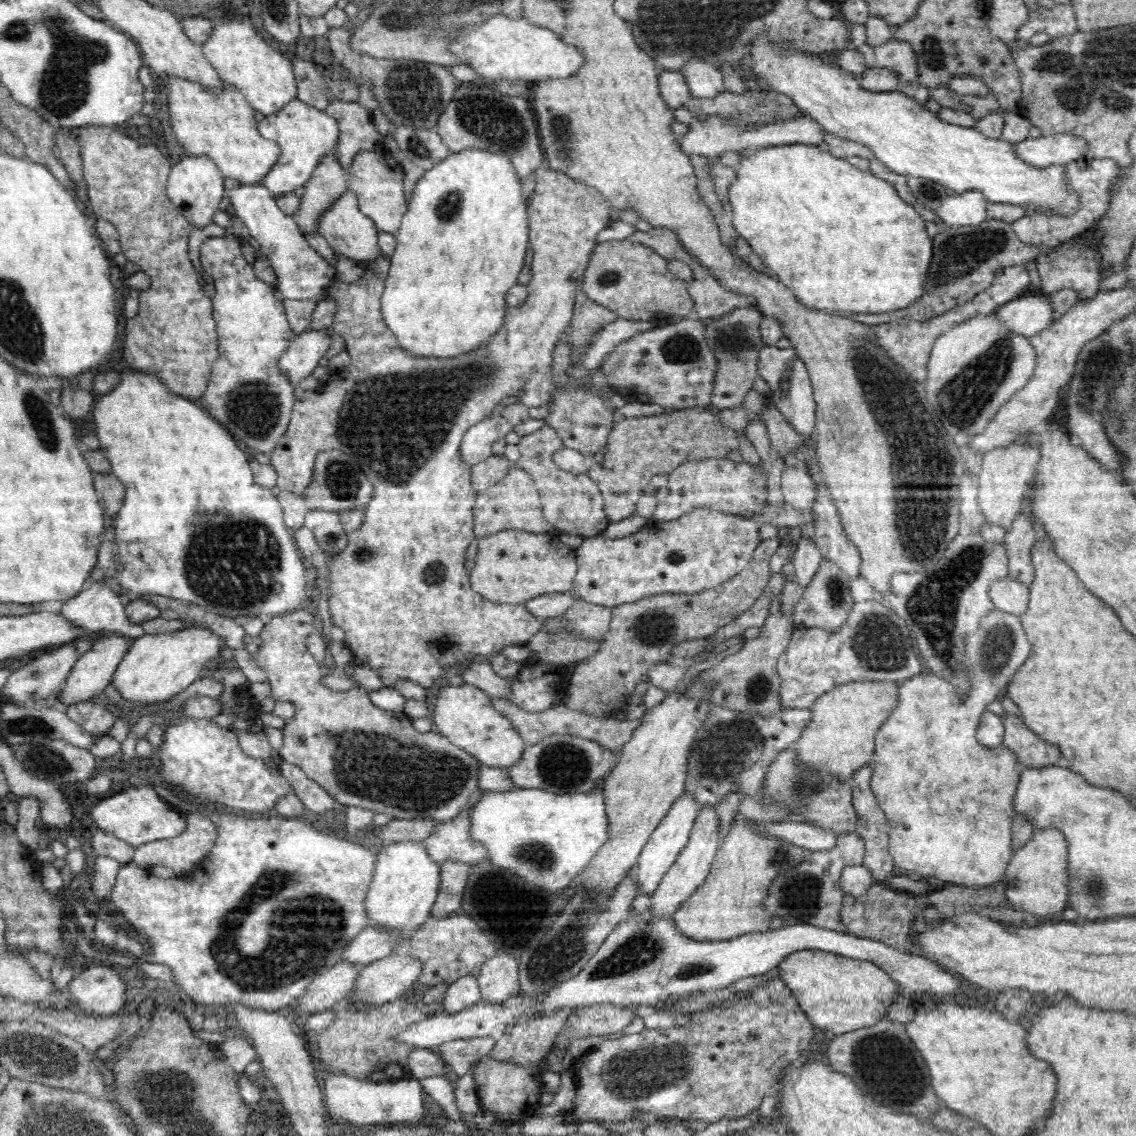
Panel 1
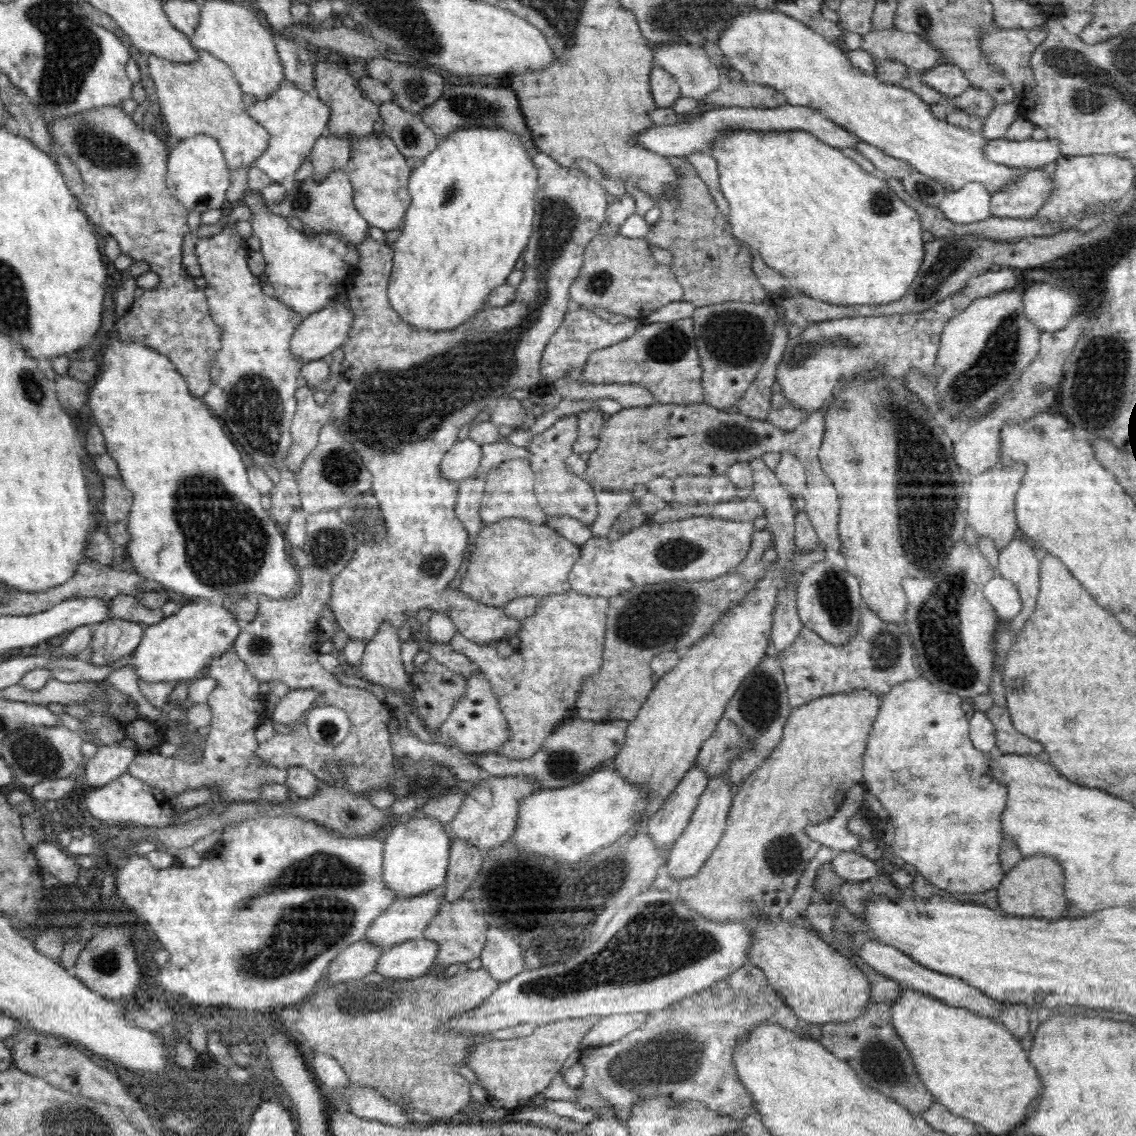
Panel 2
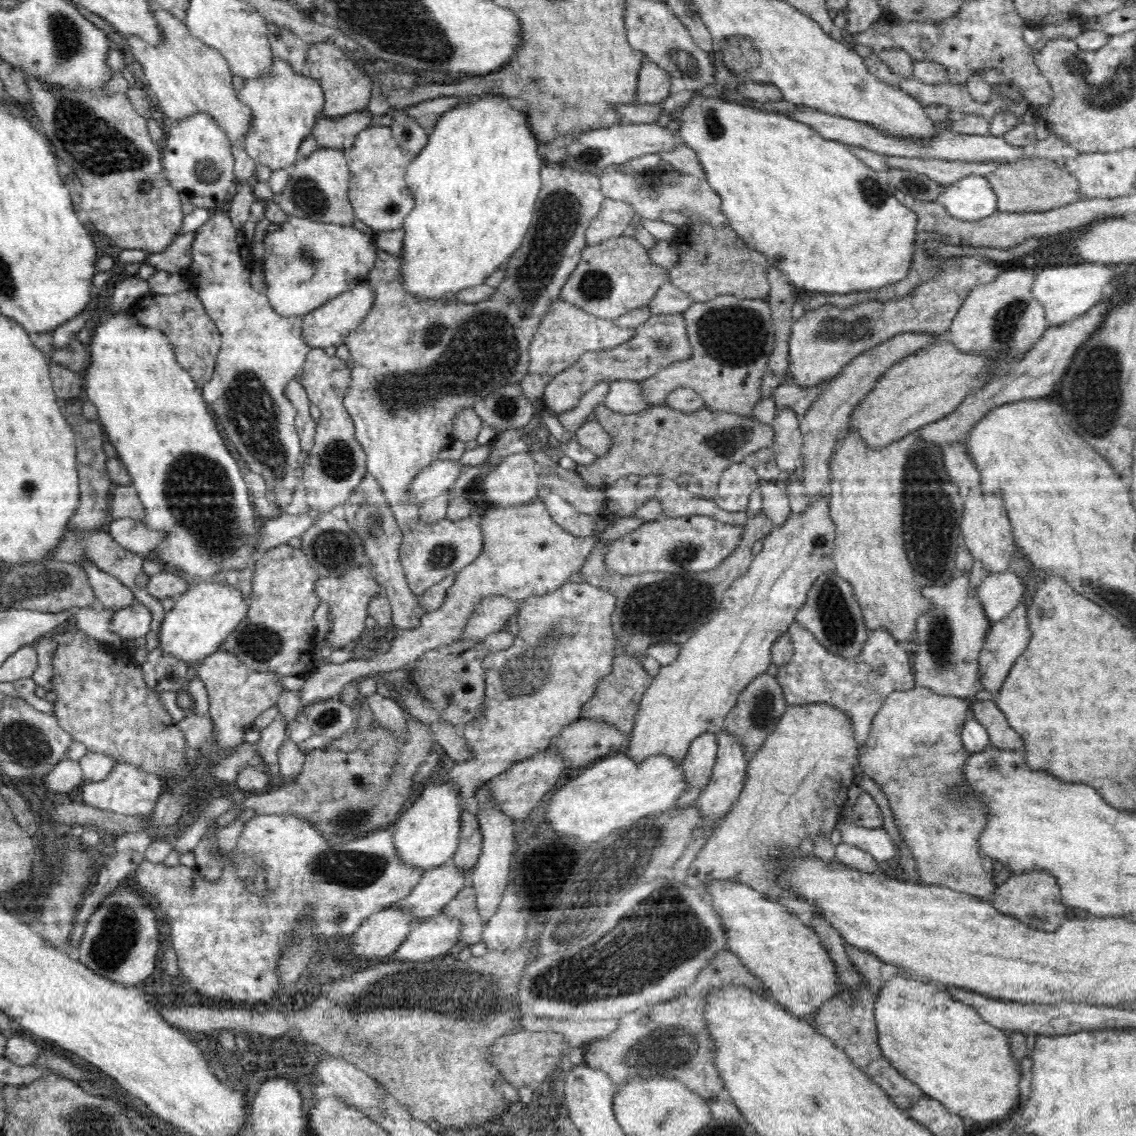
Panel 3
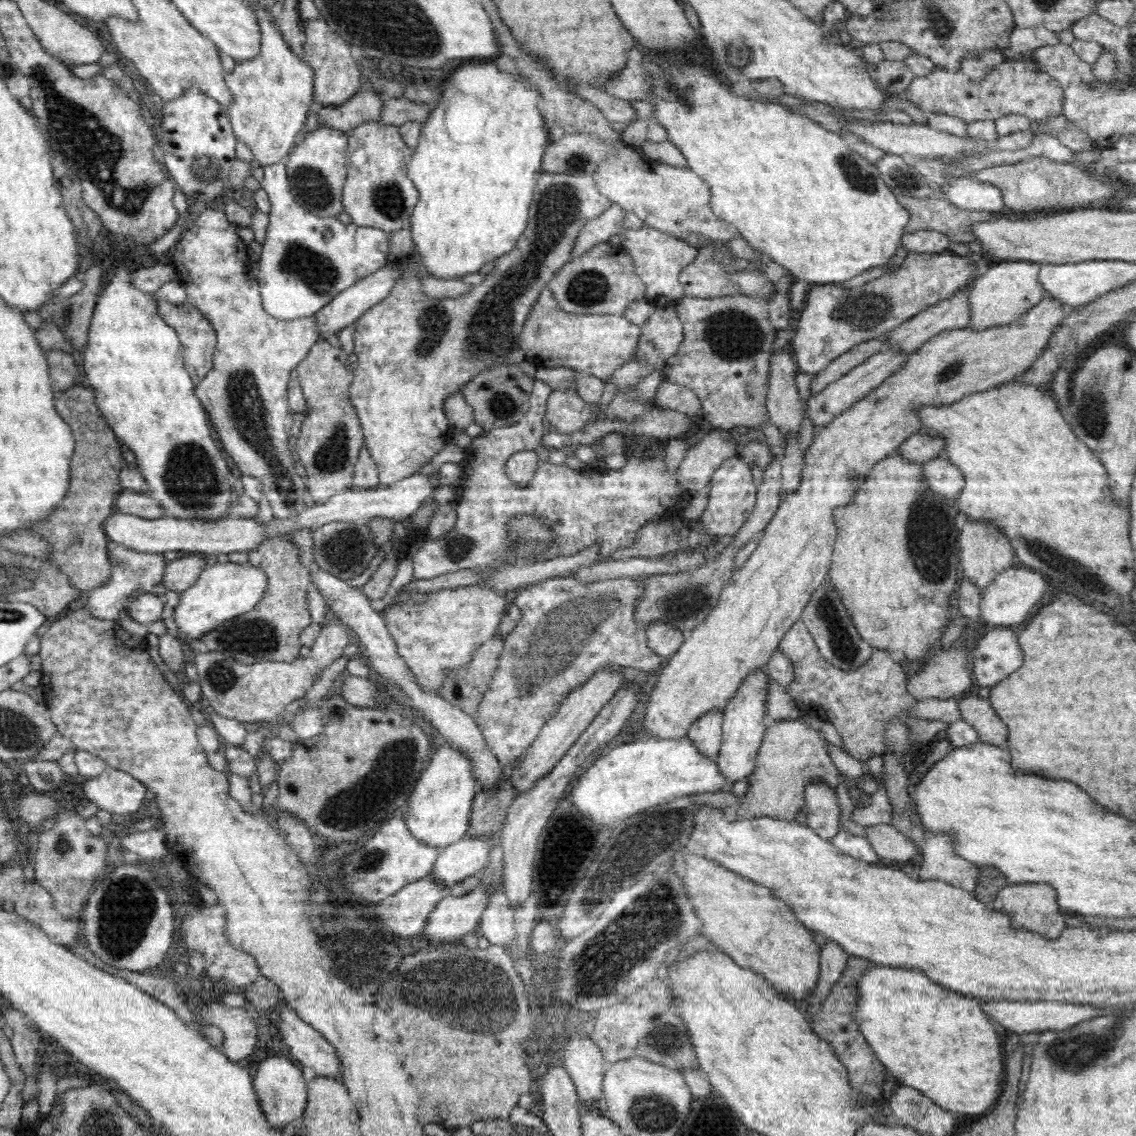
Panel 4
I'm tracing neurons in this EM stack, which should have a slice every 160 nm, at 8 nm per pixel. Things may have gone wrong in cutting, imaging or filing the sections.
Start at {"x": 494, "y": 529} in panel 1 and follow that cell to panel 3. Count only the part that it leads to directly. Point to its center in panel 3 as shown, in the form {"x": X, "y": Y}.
{"x": 514, "y": 483}

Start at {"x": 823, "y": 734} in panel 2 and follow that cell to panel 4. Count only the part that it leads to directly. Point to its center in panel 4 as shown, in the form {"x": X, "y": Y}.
{"x": 791, "y": 756}

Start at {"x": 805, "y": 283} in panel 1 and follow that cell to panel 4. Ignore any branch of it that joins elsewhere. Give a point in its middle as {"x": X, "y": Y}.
{"x": 800, "y": 195}

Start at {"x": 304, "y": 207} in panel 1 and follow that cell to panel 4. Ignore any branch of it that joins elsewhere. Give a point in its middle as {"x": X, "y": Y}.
{"x": 367, "y": 106}

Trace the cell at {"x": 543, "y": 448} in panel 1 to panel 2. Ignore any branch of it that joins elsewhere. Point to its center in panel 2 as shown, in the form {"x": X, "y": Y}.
{"x": 560, "y": 493}

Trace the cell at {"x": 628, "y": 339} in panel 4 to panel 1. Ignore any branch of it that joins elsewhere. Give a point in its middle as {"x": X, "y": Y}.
{"x": 621, "y": 330}

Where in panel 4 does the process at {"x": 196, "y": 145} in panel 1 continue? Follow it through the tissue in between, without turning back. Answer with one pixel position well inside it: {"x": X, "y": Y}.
{"x": 172, "y": 56}

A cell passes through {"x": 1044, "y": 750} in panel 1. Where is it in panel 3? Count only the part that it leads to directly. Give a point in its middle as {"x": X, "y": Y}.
{"x": 1002, "y": 736}

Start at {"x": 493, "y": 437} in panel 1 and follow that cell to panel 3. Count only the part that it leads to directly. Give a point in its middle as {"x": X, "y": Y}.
{"x": 435, "y": 480}

